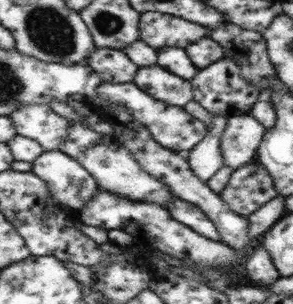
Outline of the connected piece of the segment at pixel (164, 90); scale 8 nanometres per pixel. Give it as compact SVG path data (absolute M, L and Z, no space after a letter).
M158 64L145 68L139 67L133 83L154 99L168 105L183 107L194 97L189 80L170 73Z

